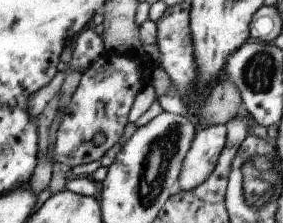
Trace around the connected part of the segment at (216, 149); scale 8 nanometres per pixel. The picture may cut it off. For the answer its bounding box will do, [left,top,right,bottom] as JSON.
[178,124,227,193]

